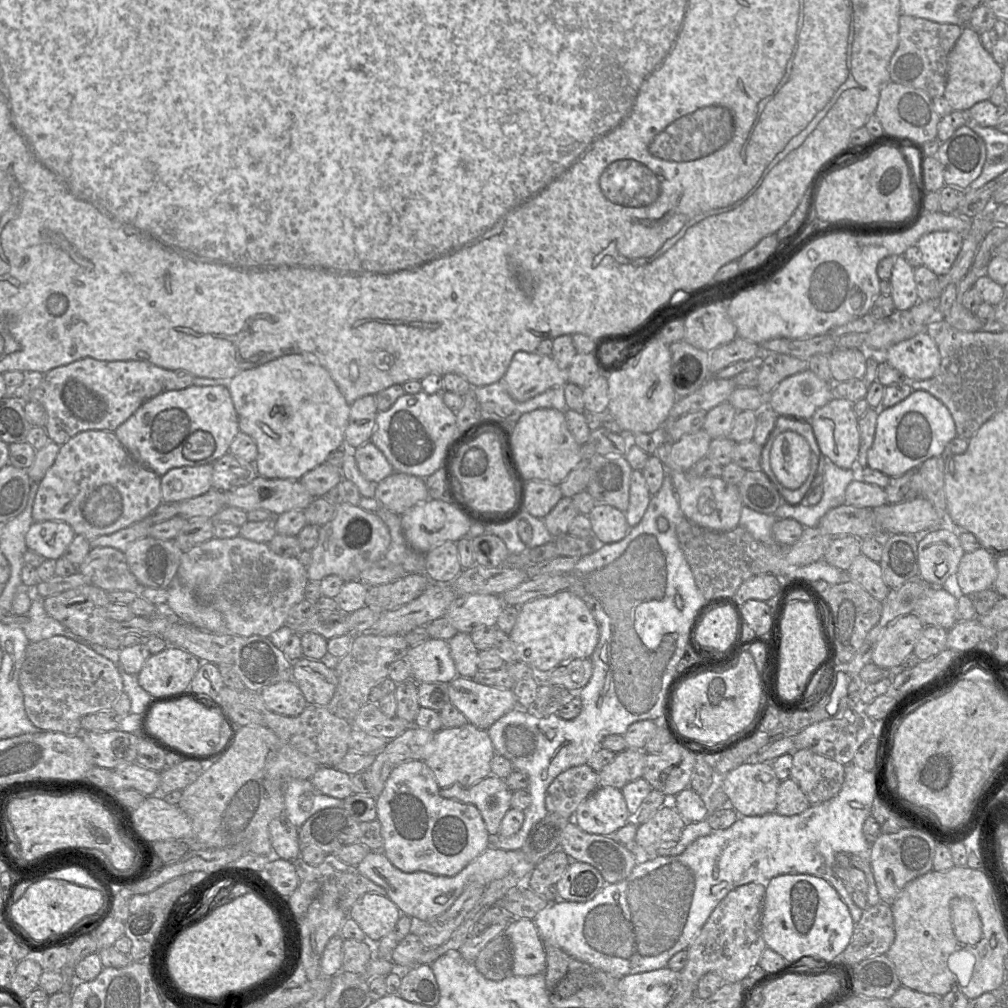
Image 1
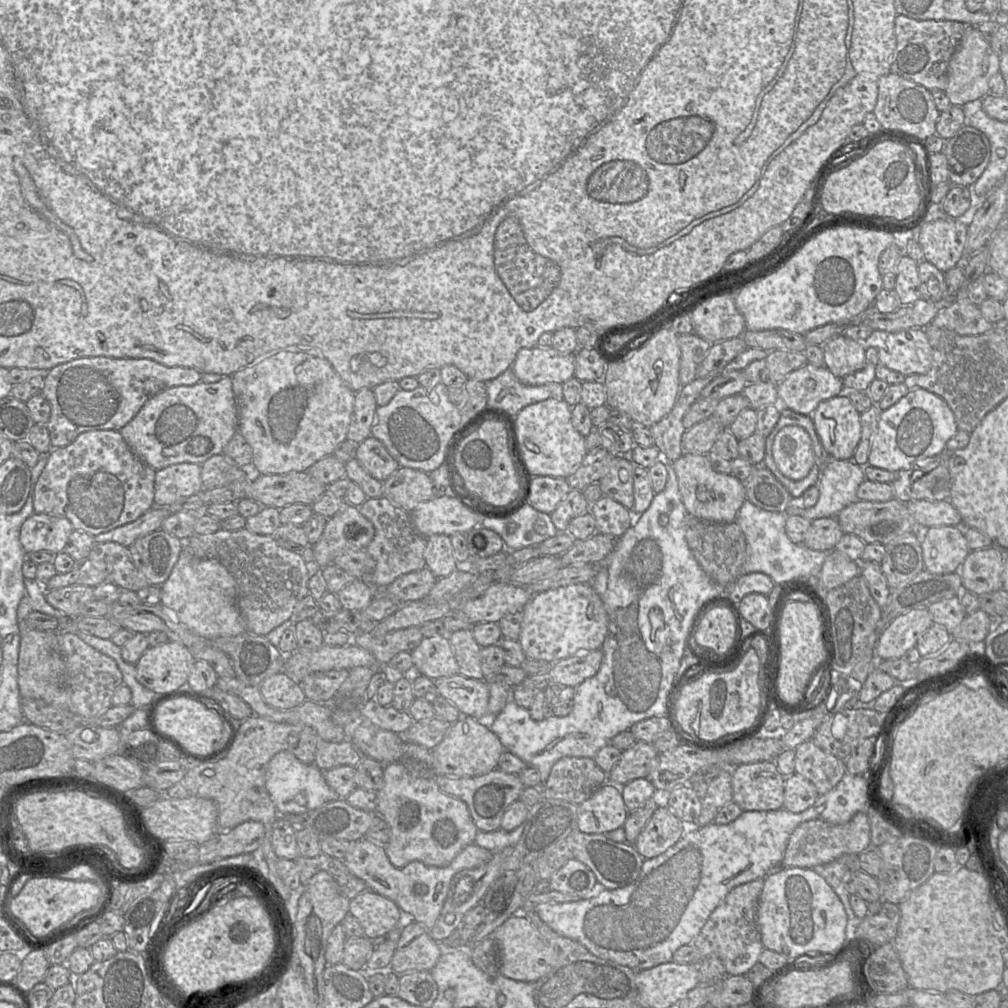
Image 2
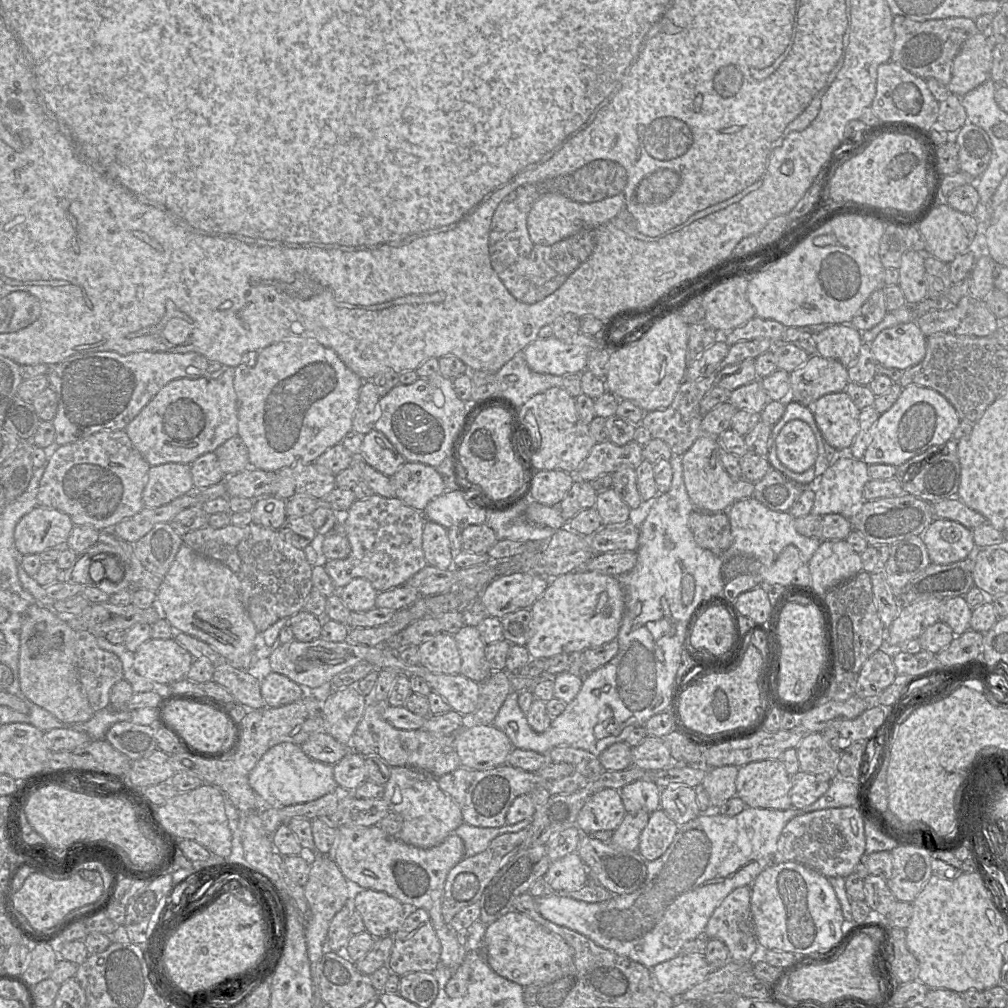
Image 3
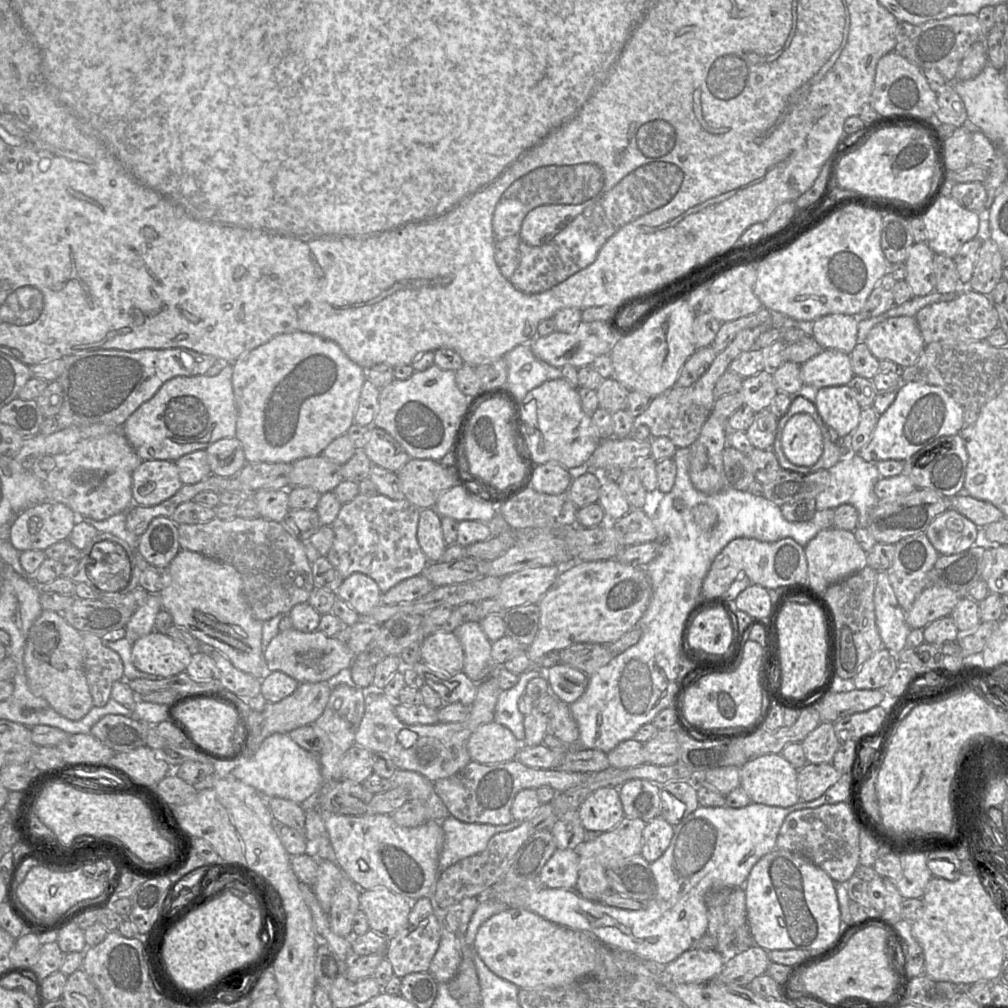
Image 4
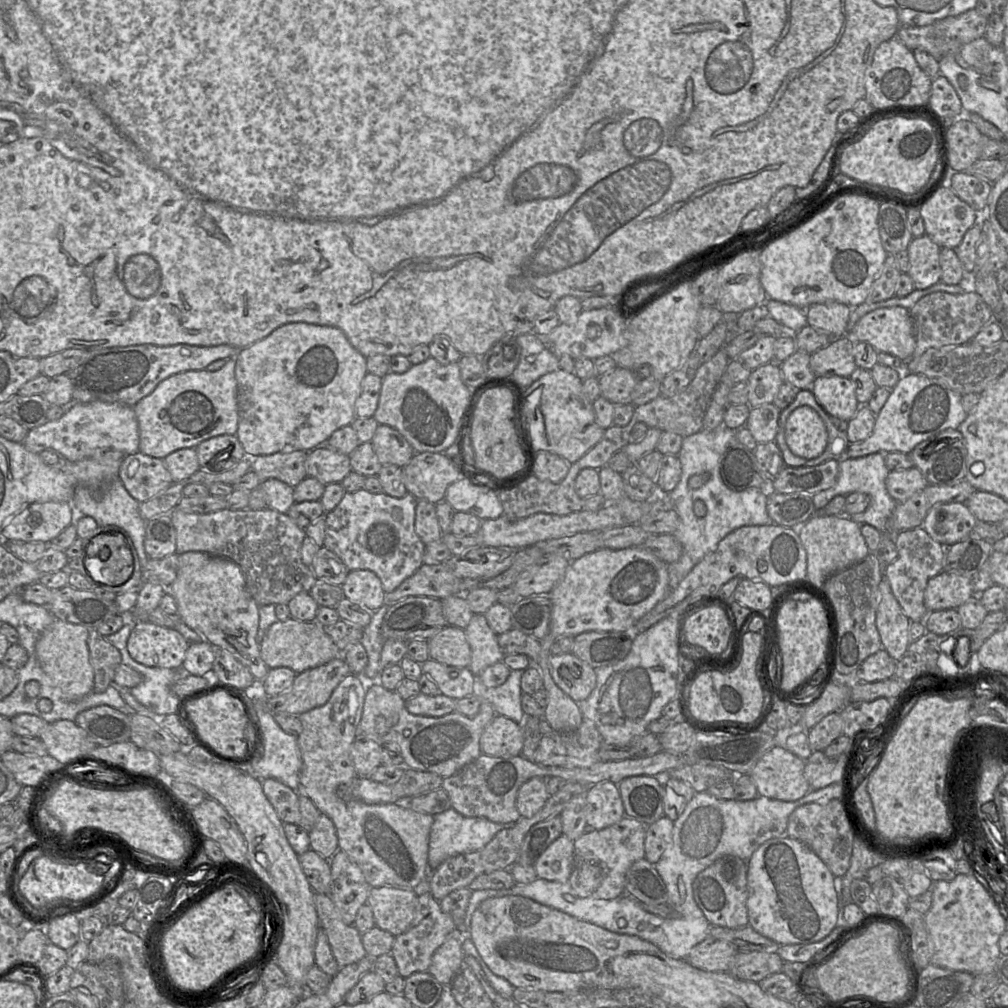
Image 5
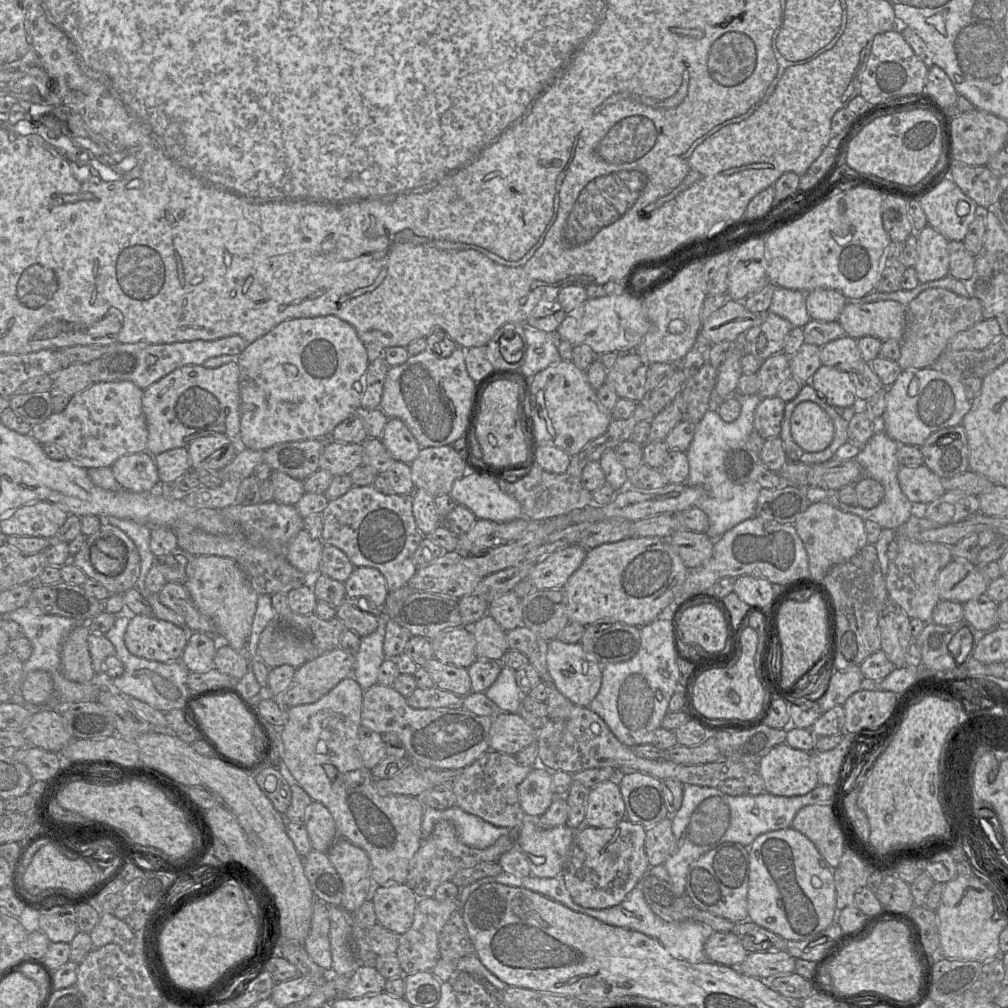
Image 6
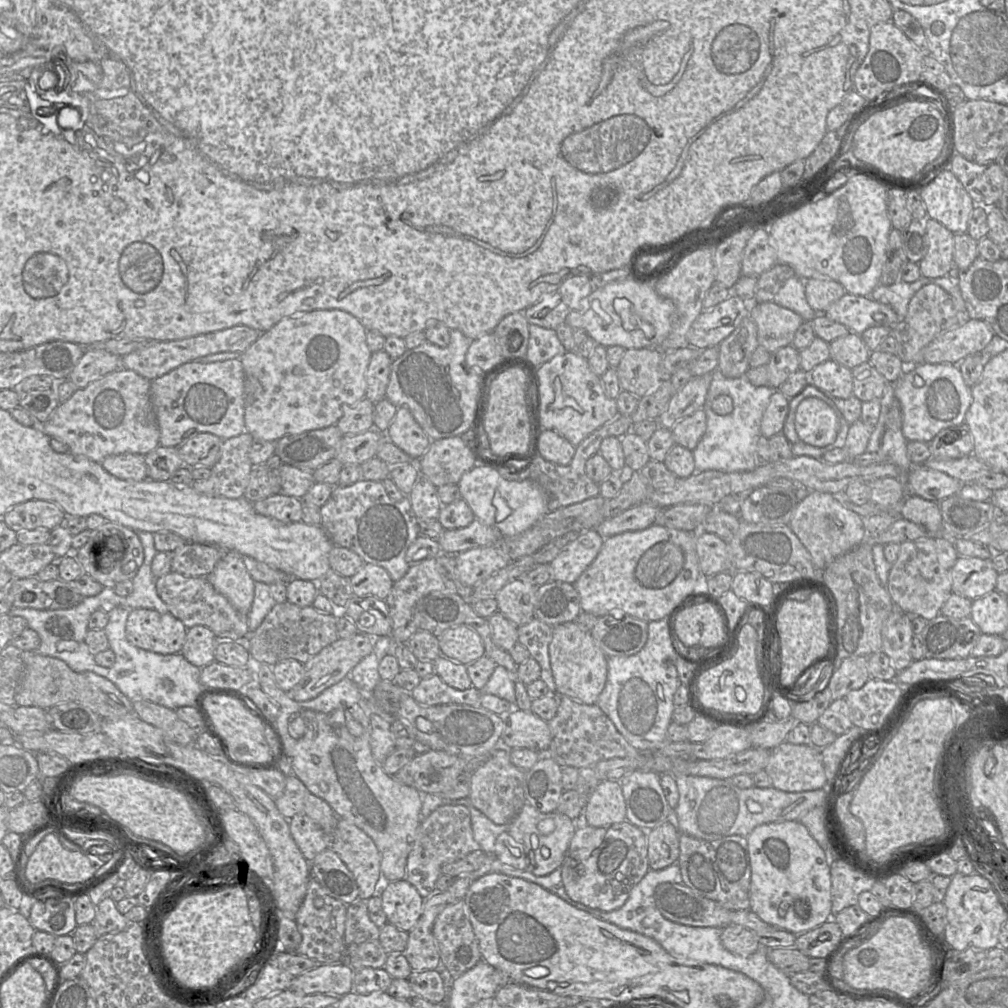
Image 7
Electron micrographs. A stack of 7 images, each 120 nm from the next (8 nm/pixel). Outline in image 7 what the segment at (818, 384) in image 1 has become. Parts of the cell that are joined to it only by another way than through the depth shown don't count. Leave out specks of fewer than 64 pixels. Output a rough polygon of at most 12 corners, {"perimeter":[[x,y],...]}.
{"perimeter":[[849,333],[830,342],[830,359],[851,370],[871,354],[862,337]]}

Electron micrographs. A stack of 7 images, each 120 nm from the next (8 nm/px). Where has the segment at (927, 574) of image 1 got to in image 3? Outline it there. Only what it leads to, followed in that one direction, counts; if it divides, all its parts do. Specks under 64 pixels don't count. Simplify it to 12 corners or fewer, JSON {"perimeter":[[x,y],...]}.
{"perimeter":[[934,518],[921,537],[935,564],[977,549],[972,530]]}

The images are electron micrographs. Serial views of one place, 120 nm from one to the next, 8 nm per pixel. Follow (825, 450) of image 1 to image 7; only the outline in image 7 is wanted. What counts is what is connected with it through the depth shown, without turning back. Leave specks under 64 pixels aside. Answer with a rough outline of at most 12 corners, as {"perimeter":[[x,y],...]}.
{"perimeter":[[828,359],[810,383],[829,396],[853,395],[851,369]]}

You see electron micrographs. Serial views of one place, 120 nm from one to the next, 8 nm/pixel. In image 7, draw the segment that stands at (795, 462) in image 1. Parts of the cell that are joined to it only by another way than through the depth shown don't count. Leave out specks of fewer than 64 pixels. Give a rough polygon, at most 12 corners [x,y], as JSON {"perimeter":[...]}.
{"perimeter":[[823,400],[797,407],[802,442],[821,448],[836,440],[839,419]]}

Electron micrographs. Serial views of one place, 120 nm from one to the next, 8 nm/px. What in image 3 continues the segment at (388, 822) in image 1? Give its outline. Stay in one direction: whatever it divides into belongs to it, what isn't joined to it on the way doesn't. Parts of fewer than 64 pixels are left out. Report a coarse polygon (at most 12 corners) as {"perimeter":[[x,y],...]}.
{"perimeter":[[392,767],[383,799],[397,838],[432,848],[464,823],[437,778]]}

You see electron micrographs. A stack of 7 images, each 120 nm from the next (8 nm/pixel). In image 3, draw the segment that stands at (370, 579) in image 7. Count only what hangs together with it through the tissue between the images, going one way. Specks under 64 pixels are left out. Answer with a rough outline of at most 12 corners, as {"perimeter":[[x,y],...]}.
{"perimeter":[[365,578],[337,591],[351,612],[375,607],[378,591]]}

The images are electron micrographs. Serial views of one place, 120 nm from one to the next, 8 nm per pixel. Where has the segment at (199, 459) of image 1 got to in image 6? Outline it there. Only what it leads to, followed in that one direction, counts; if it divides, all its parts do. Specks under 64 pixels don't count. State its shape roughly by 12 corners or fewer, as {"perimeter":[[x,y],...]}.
{"perimeter":[[183,366],[144,390],[147,451],[238,440],[240,369]]}

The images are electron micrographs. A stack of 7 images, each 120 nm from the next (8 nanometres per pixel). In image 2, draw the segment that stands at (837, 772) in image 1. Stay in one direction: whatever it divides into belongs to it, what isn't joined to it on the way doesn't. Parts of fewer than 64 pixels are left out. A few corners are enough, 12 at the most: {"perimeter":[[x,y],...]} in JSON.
{"perimeter":[[807,740],[795,773],[822,795],[840,782],[843,760]]}

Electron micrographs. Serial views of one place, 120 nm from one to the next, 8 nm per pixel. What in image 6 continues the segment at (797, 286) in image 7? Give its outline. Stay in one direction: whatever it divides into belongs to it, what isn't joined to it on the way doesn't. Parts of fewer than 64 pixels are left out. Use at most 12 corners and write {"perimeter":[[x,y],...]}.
{"perimeter":[[775,287],[769,311],[803,328],[806,293]]}

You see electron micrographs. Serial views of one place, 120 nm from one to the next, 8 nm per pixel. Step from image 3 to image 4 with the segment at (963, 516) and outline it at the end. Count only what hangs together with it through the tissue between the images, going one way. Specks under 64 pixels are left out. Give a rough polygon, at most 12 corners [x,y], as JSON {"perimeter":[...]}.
{"perimeter":[[965,493],[952,507],[979,528],[1002,519],[990,502]]}

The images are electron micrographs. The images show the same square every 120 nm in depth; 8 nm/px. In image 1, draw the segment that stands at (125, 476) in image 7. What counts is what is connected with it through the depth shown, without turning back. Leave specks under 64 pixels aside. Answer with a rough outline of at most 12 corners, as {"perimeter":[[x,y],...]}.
{"perimeter":[[213,465],[183,466],[161,476],[162,501],[212,489]]}

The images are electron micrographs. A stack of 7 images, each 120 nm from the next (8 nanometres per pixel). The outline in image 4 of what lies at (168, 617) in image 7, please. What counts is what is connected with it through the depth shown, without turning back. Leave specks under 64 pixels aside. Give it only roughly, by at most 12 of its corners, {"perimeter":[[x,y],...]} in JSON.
{"perimeter":[[153,630],[132,644],[142,672],[185,671],[192,651]]}

